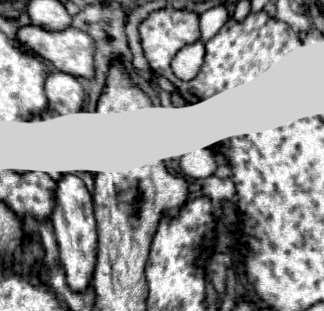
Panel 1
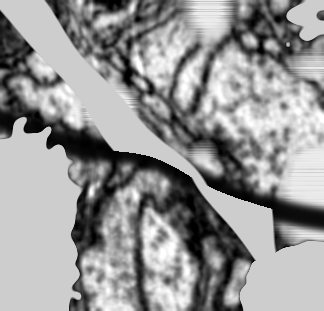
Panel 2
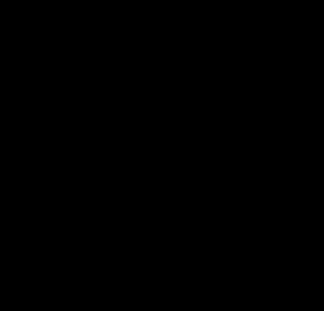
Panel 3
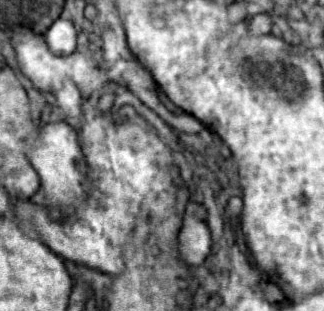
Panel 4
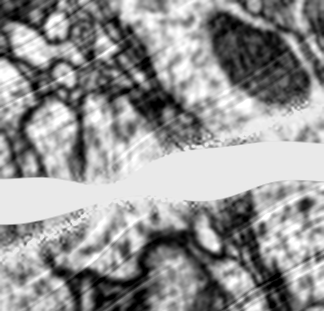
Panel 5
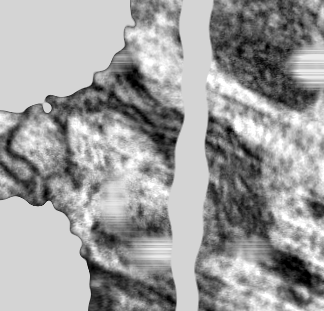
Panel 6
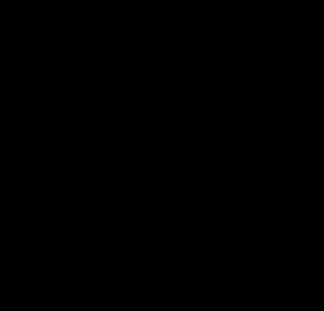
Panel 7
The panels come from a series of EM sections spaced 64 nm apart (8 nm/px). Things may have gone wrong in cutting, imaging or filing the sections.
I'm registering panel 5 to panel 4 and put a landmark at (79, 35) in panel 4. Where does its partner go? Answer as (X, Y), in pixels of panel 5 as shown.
(72, 24)

